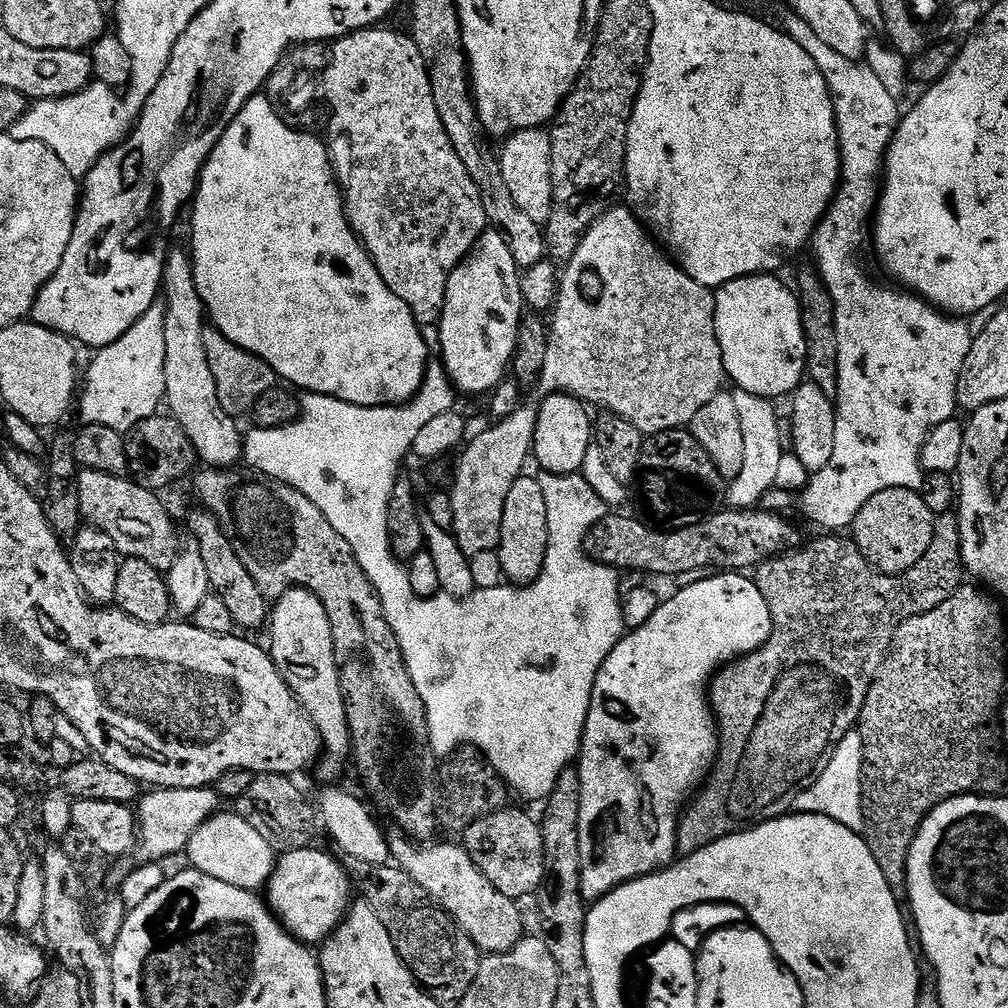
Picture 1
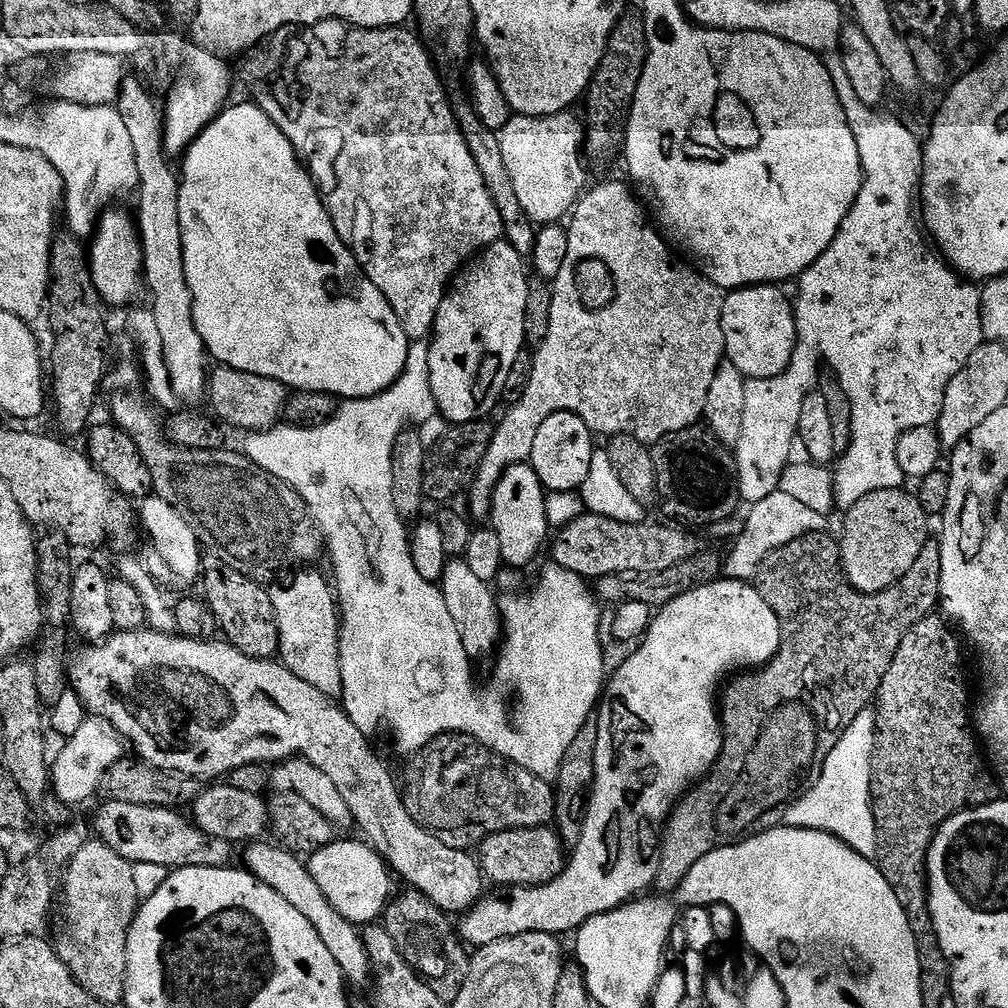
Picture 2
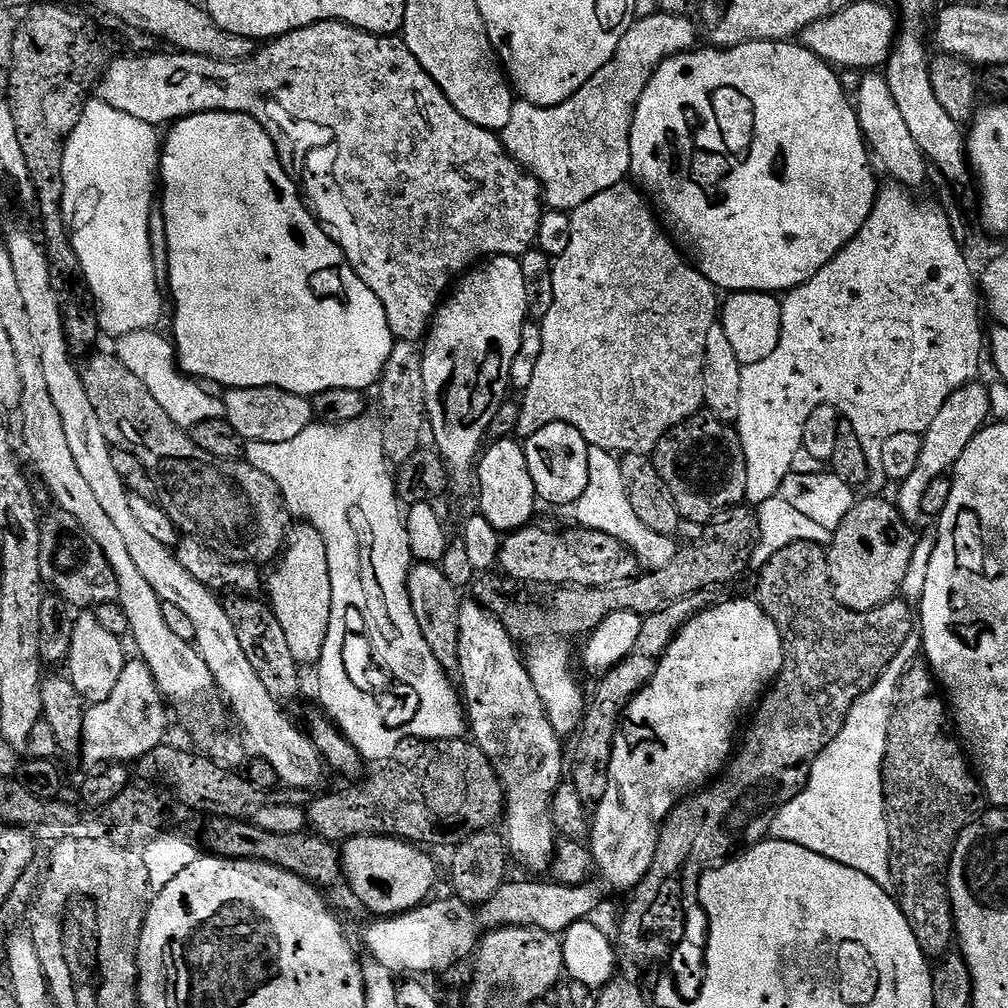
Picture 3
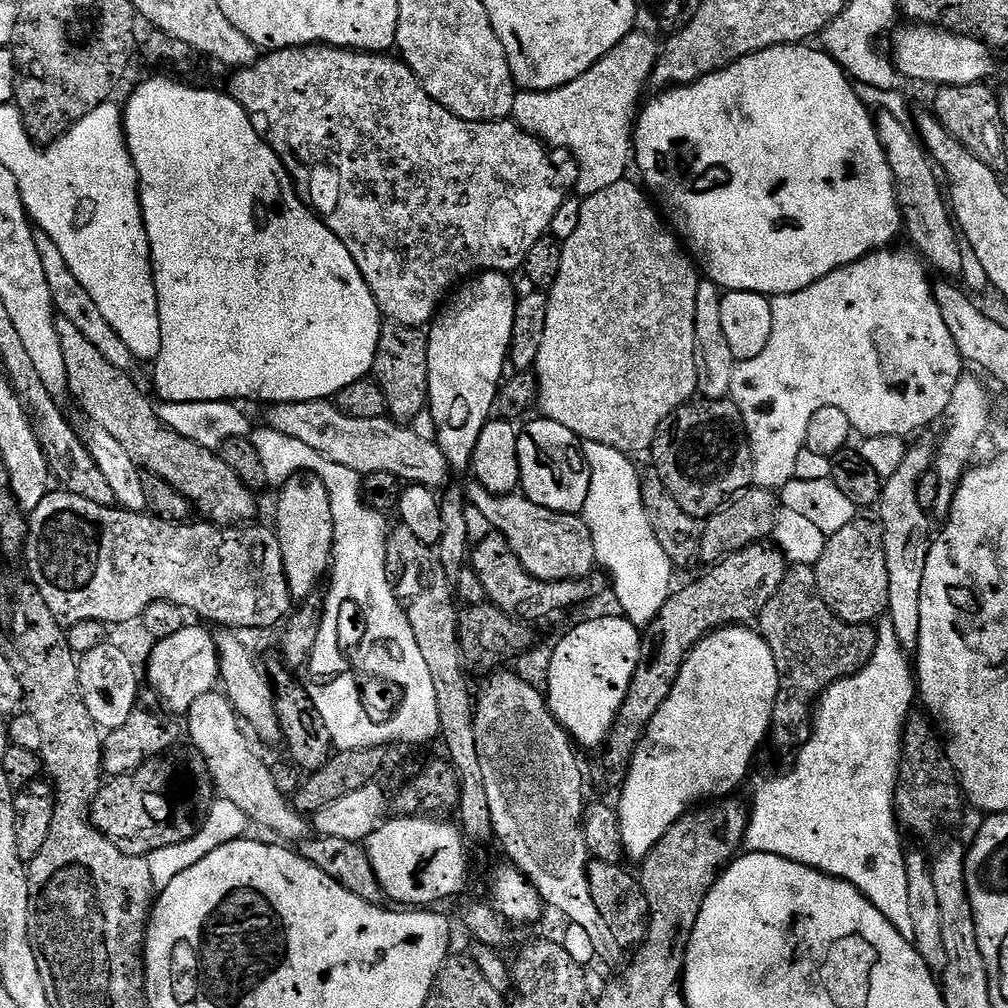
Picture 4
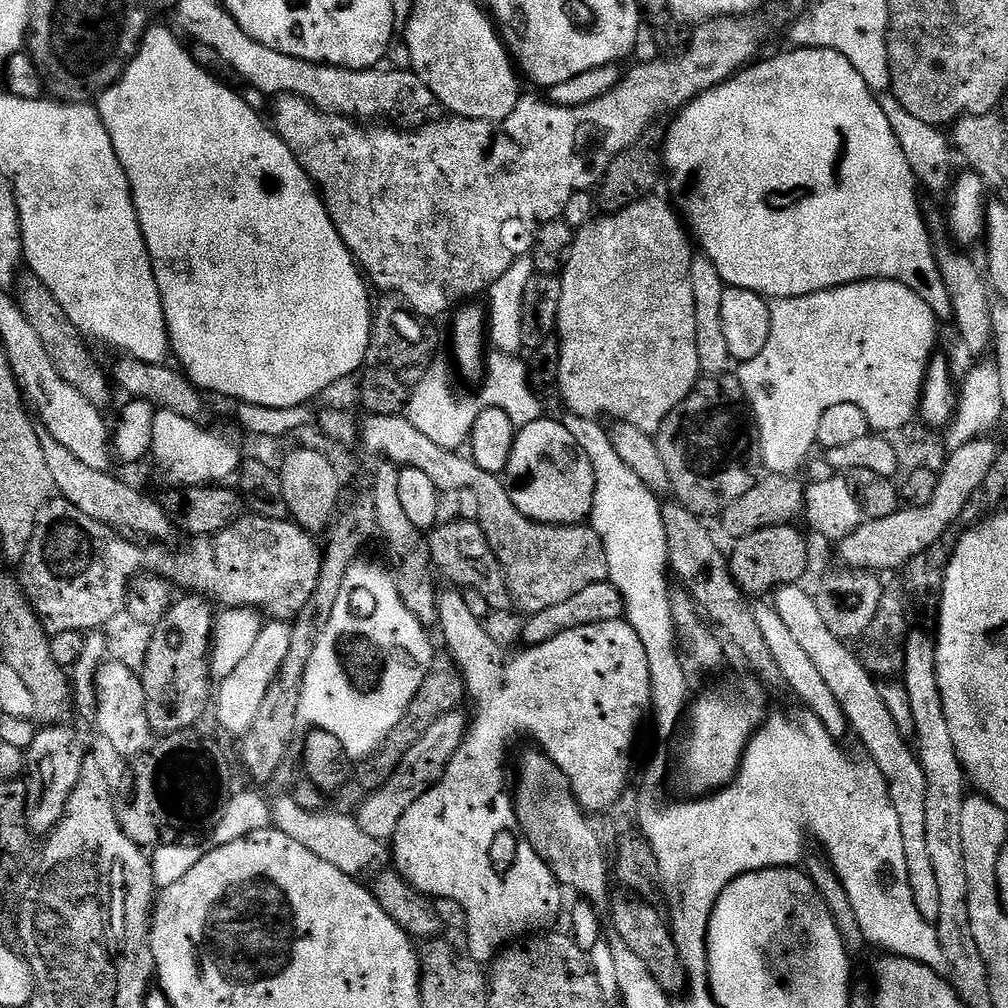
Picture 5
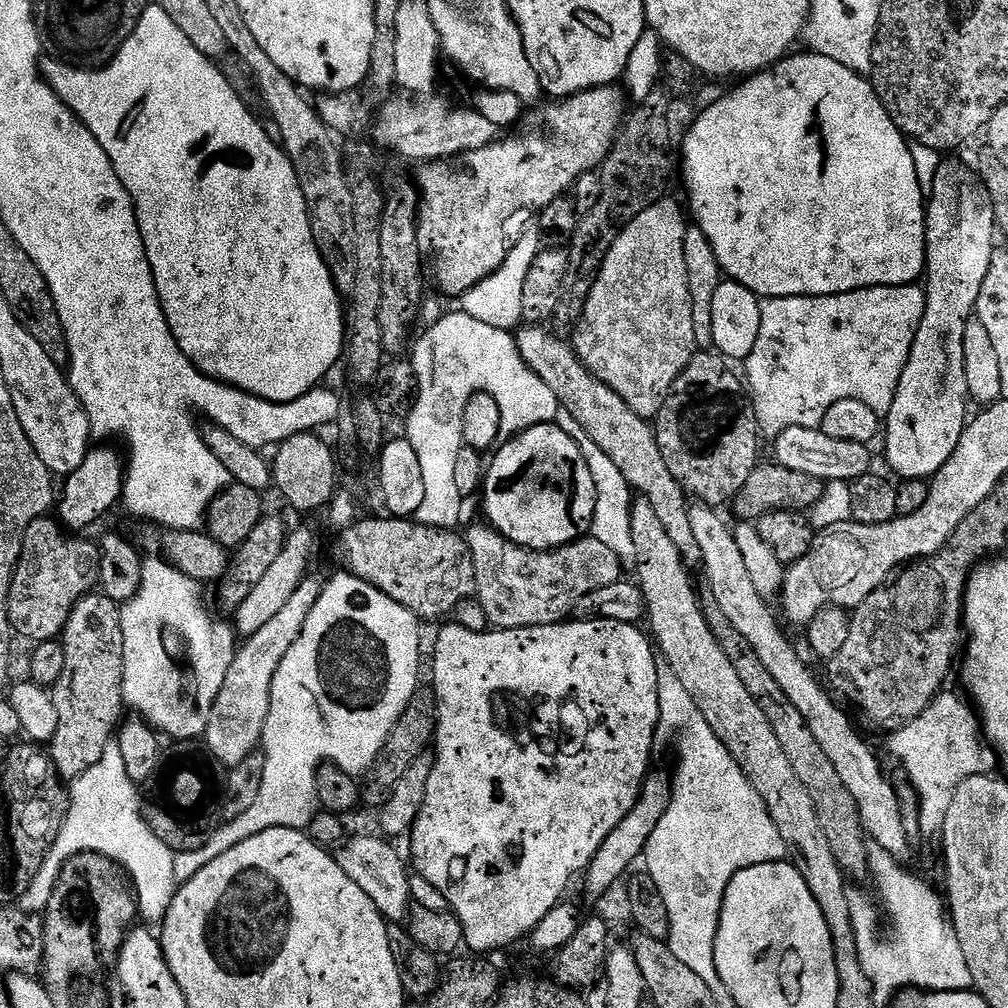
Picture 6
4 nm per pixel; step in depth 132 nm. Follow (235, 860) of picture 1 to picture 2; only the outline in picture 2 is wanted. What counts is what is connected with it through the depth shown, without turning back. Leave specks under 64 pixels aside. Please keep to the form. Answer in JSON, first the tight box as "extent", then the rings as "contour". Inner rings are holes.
{"extent":[243,840,373,988],"contour":[[[259,840],[251,843],[244,856],[243,863],[247,871],[256,876],[260,881],[265,882],[272,890],[281,894],[290,906],[295,910],[301,911],[310,924],[326,942],[326,950],[330,951],[334,960],[338,962],[339,968],[344,974],[345,981],[353,988],[364,988],[371,983],[373,979],[372,964],[369,962],[369,955],[366,954],[366,948],[363,935],[357,925],[348,920],[344,920],[330,902],[326,901],[326,896],[318,887],[313,876],[310,874],[307,863],[295,853],[289,852],[281,845],[266,843],[266,840]]]}

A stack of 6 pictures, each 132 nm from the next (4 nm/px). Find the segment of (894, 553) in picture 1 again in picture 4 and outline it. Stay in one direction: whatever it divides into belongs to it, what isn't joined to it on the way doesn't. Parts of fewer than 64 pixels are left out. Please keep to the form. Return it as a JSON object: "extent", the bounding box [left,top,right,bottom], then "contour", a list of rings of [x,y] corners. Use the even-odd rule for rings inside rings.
{"extent":[814,518,890,624],"contour":[[[855,518],[837,533],[829,535],[822,558],[814,565],[816,589],[826,606],[847,624],[872,624],[888,610],[890,578],[886,570],[884,530],[875,519]]]}

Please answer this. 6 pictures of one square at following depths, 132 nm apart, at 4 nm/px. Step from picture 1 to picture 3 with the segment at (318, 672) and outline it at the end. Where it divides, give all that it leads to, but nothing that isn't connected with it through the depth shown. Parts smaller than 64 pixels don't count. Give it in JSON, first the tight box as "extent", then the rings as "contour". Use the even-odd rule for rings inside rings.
{"extent":[266,523,332,666],"contour":[[[293,523],[286,532],[286,547],[275,565],[276,573],[267,577],[266,592],[272,613],[286,634],[286,643],[290,645],[290,654],[294,654],[296,663],[301,666],[319,665],[322,650],[326,646],[326,636],[330,630],[332,613],[332,583],[330,566],[326,558],[326,542],[313,524]]]}

